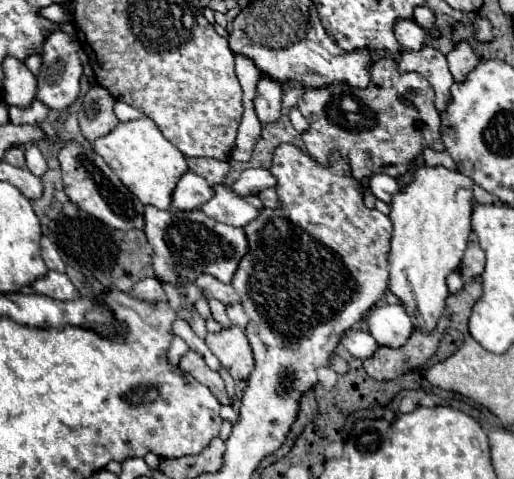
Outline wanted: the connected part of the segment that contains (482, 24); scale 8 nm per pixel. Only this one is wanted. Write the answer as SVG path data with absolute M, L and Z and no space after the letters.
M474 18L474 26L476 26L476 34L480 40L490 40L492 38L492 26L488 20L482 18Z

